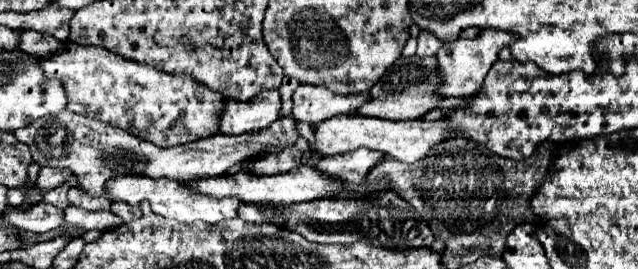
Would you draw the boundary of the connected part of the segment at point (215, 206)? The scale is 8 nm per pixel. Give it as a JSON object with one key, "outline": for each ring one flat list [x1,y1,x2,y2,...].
{"outline":[[116,176,106,180,104,184,104,196,114,202,114,200,122,200,130,206,140,206,142,200,150,202,150,208,154,214,164,216,164,218,172,218,184,224,202,220,208,224,216,224,218,220,226,220,226,218,234,218,240,200,238,198,212,198,212,196,202,196,202,194,194,194,190,190,186,190,182,184,174,182,174,180,154,180,148,176]]}

